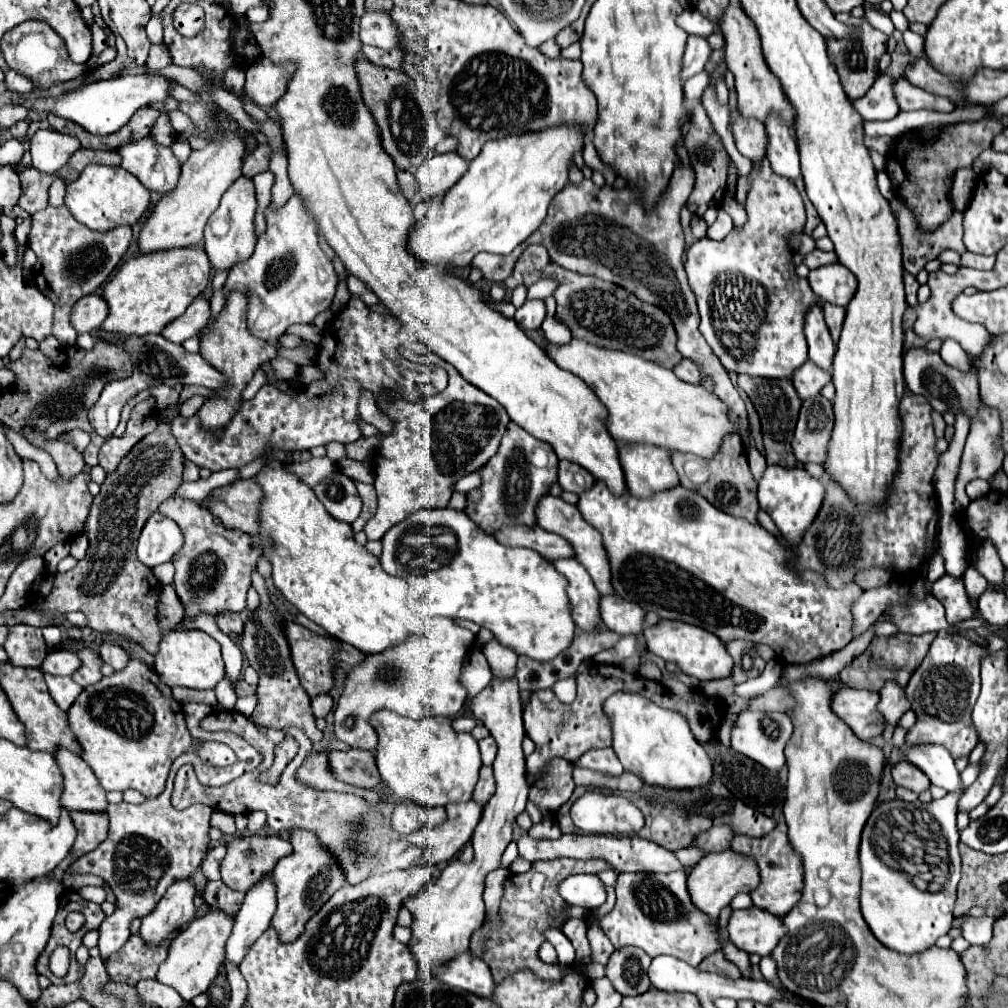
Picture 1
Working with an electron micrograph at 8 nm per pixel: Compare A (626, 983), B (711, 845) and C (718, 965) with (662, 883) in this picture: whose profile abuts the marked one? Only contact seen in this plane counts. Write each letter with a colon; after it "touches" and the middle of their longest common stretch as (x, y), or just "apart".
A: touches (636, 946)
B: apart
C: touches (707, 956)

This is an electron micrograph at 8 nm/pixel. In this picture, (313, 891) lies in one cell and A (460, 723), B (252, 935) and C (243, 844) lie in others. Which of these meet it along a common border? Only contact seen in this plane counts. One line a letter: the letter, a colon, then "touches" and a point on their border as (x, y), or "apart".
A: apart
B: touches (275, 897)
C: touches (285, 856)

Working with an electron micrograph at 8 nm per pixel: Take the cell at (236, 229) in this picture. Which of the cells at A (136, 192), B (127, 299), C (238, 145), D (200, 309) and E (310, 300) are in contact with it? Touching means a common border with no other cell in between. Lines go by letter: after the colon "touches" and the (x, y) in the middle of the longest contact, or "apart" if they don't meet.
A: apart
B: touches (207, 256)
C: touches (216, 207)
D: apart
E: touches (247, 256)

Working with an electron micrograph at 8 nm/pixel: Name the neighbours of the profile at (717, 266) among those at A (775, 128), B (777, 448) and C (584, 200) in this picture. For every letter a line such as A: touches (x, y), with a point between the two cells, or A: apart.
A: touches (775, 172)
B: touches (764, 377)
C: touches (699, 314)

